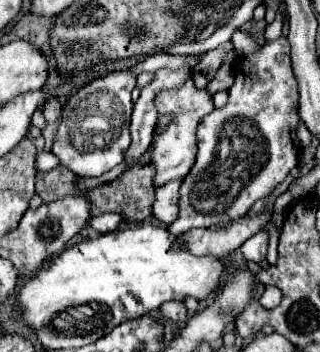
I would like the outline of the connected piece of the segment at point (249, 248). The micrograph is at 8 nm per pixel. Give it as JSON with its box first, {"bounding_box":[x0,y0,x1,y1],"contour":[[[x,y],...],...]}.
{"bounding_box":[241,231,267,263],"contour":[[[259,231],[253,237],[249,237],[241,245],[241,251],[243,251],[247,261],[255,261],[255,263],[259,263],[261,259],[265,261],[265,257],[267,257],[267,233]]]}

